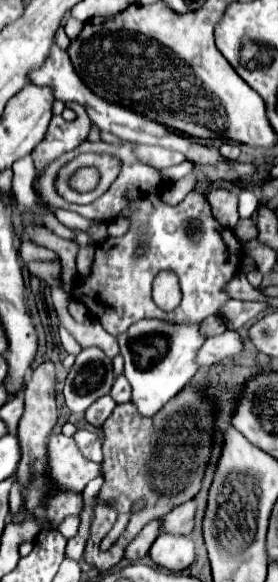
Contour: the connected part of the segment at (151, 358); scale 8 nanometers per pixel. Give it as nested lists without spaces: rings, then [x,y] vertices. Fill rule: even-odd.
[[[142,319],[134,323],[126,333],[118,335],[120,351],[124,357],[124,375],[132,387],[132,403],[140,411],[140,415],[152,417],[156,415],[198,371],[196,353],[204,343],[200,335],[200,325],[186,325],[186,323],[166,323],[158,319]],[[160,337],[166,341],[164,351],[152,351],[154,339]]]

